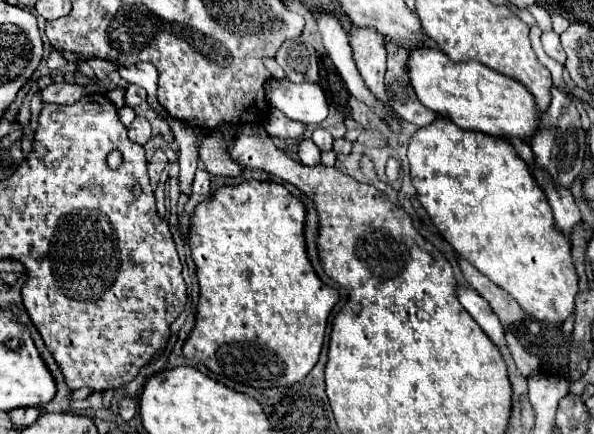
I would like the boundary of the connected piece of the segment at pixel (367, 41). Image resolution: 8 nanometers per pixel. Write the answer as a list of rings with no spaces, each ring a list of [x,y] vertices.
[[[358,26],[350,28],[350,46],[354,50],[354,62],[374,92],[382,102],[388,102],[384,92],[384,72],[386,72],[386,38],[376,34],[376,30],[364,30]]]

